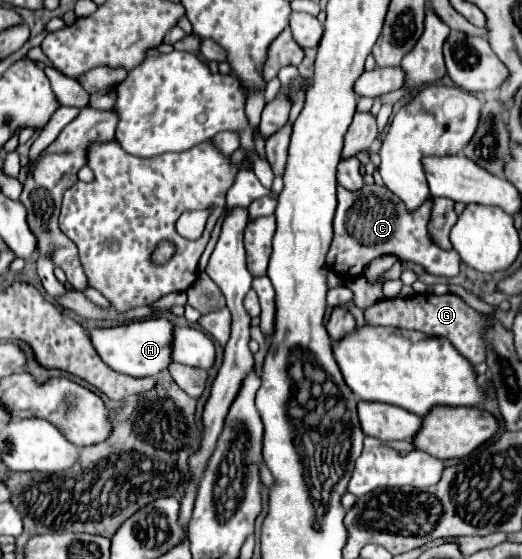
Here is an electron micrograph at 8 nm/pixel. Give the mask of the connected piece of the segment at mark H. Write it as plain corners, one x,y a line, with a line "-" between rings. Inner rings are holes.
152,317
142,321
132,321
128,325
116,325
110,329
92,329
90,339
98,355
114,371
132,377
156,377
160,371
168,369
172,363
172,329
174,325
164,317

